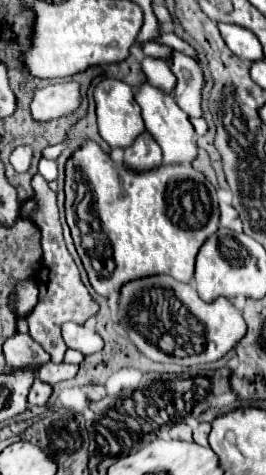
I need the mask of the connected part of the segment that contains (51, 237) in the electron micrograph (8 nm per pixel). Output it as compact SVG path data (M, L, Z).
M40 174L32 176L32 188L34 188L34 196L32 200L36 202L36 210L30 214L30 220L38 226L42 238L42 250L44 250L44 258L42 258L42 266L38 272L38 284L44 286L46 294L40 294L40 300L36 304L36 308L28 314L28 332L30 336L48 350L48 354L52 356L52 362L62 362L64 360L64 352L66 352L66 344L62 342L62 334L60 334L60 326L68 320L74 320L78 324L84 324L90 316L94 316L98 312L98 302L90 296L90 292L86 290L86 286L80 280L80 272L70 256L70 252L66 250L64 238L62 238L62 226L58 222L58 206L56 206L56 194L48 188L46 180Z

